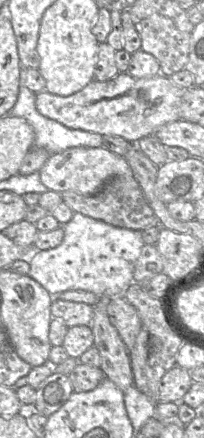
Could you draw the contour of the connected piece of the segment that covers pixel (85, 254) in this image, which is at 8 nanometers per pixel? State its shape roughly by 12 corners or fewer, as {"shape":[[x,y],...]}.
{"shape":[[81,213],[59,246],[30,254],[29,276],[53,297],[121,296],[141,231]]}

